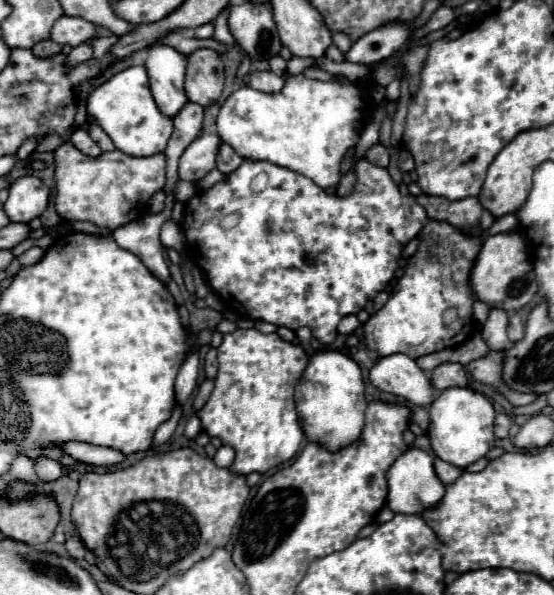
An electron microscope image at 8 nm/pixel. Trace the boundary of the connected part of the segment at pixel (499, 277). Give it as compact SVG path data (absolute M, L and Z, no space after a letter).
M508 231L492 235L484 241L470 277L470 285L478 299L490 307L500 307L506 311L518 311L528 305L538 295L538 281L534 275L534 265L528 261L528 243L526 237L518 231Z

